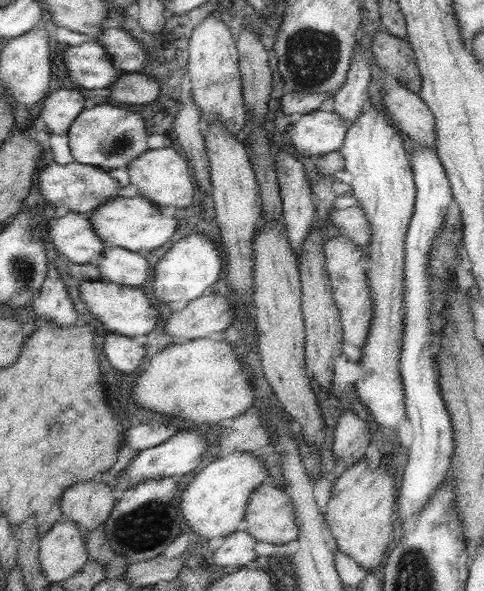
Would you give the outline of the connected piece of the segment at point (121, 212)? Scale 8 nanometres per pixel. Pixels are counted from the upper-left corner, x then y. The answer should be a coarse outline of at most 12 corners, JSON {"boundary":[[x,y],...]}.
{"boundary":[[140,195],[89,214],[102,246],[143,254],[176,226]]}

